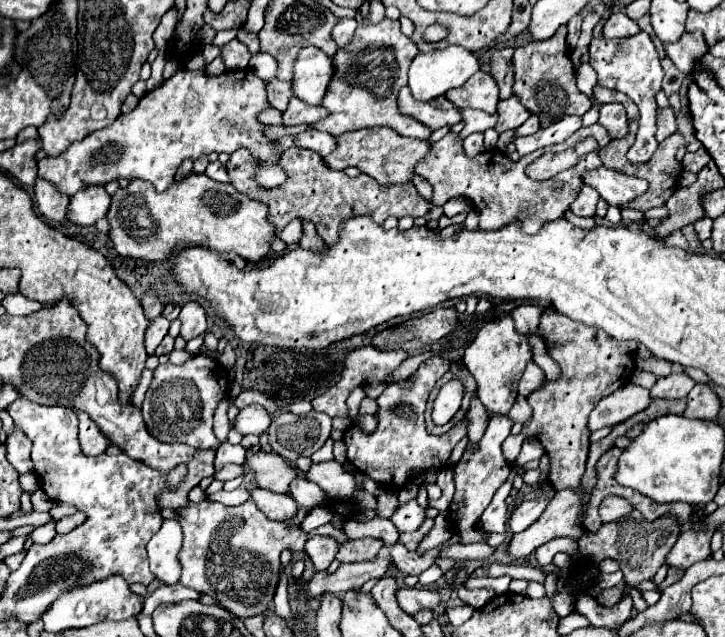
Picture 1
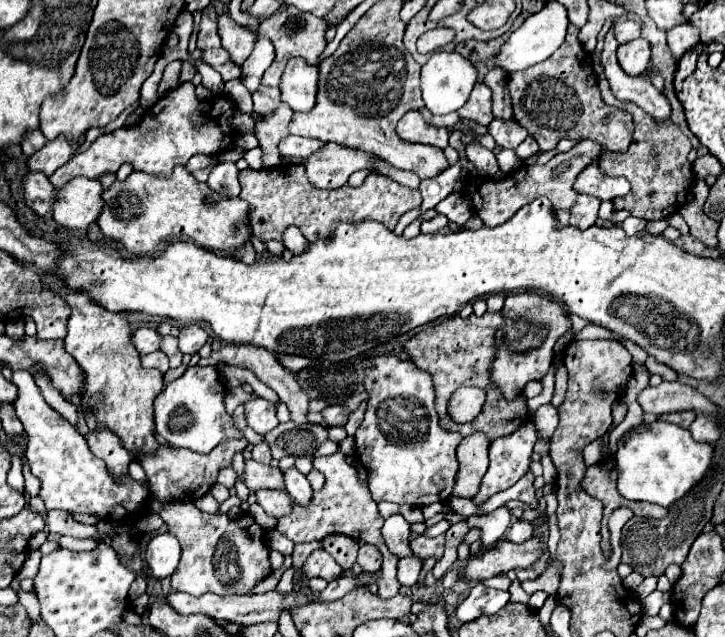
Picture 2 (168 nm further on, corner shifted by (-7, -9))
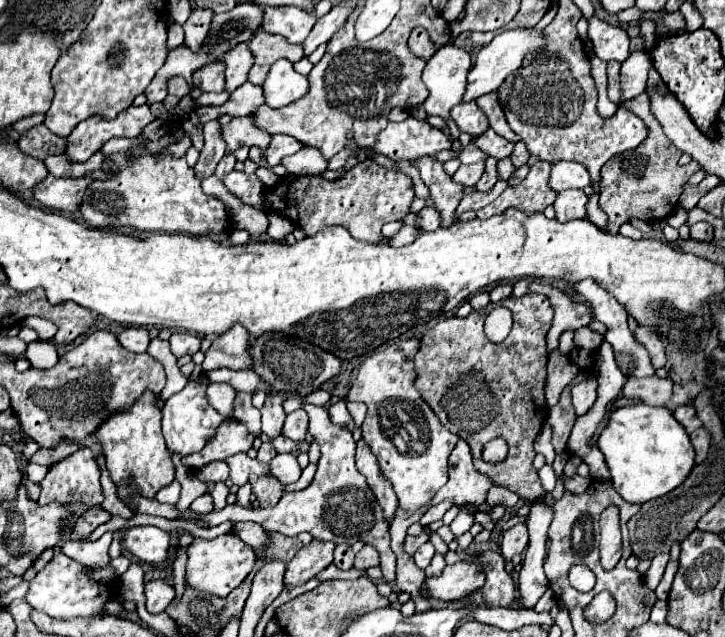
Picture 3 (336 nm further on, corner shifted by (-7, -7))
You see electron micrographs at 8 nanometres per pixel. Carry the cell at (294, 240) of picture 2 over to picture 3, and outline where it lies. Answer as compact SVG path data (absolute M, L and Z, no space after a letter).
M267 210L269 214L269 228L267 228L267 234L273 238L273 240L283 240L289 232L293 232L293 224L289 218L277 214L277 212L271 212Z

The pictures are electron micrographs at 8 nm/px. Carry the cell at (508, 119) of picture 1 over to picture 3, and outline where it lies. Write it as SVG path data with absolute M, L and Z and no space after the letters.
M487 130L483 136L475 138L475 144L483 150L483 154L487 154L489 158L495 158L495 160L503 160L503 158L511 156L513 146L515 146L511 142L505 142L505 138L495 134L493 130Z

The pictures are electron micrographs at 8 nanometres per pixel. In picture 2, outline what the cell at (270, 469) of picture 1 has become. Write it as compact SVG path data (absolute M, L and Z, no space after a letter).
M245 460L245 484L251 492L259 488L283 490L283 472L279 468L265 466L255 460Z

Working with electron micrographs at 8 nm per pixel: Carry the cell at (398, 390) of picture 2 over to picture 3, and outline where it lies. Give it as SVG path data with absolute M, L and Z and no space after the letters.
M407 338L387 346L385 350L377 350L361 364L347 394L347 400L365 402L369 408L361 424L363 438L379 458L381 470L391 480L403 510L425 506L439 486L447 482L447 458L459 440L439 424L439 418L415 388L413 358L419 346L419 338Z

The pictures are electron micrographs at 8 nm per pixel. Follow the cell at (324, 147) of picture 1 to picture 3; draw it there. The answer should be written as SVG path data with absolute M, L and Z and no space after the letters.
M275 134L275 136L271 136L271 142L269 142L267 150L265 150L265 156L267 156L269 166L273 168L273 166L279 164L281 158L285 158L285 156L289 156L289 154L295 154L295 152L299 152L301 148L303 148L301 142L297 142L295 138L285 136L285 134Z

